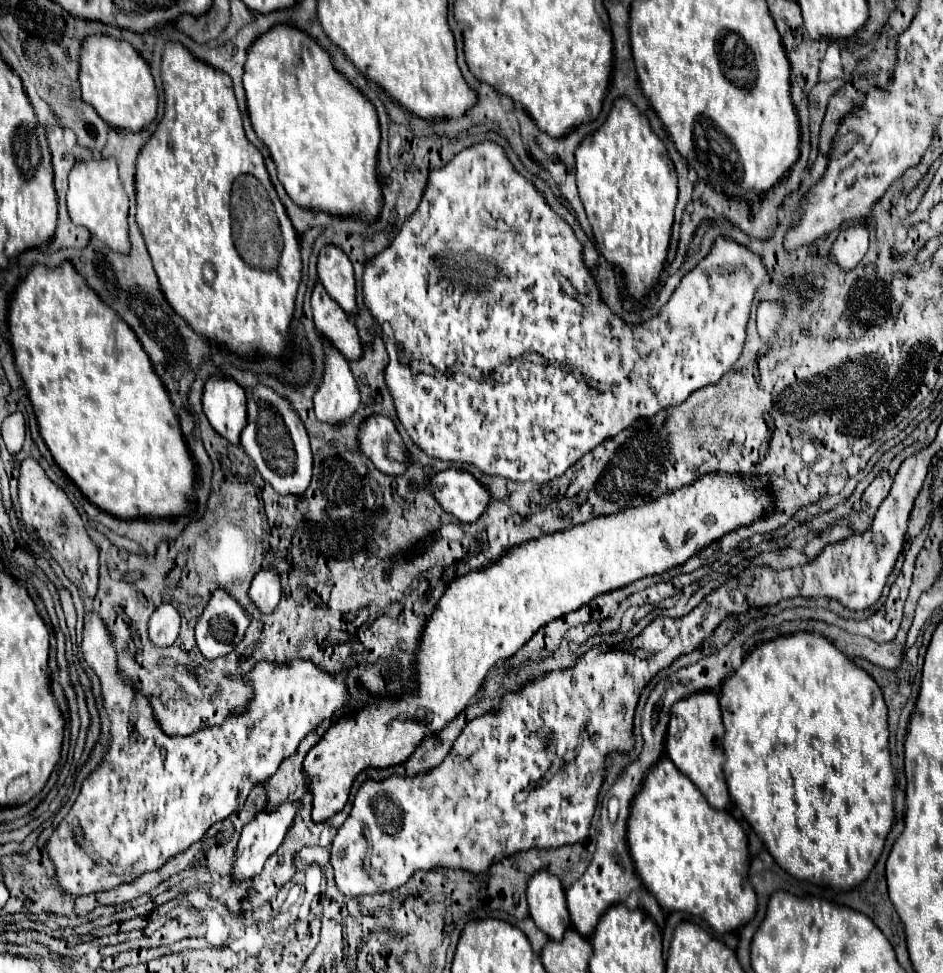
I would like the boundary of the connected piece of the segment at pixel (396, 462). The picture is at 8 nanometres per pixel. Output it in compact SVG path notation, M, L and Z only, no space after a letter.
M370 415L358 429L360 453L386 475L402 475L408 467L406 447L394 423L382 415Z

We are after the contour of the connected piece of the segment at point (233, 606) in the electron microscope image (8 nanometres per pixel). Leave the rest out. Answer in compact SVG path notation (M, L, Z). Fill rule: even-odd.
M216 589L196 623L196 643L206 659L230 653L244 637L250 617L222 589Z

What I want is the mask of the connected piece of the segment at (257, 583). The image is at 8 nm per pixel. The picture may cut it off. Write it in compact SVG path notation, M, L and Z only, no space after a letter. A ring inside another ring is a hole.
M274 569L260 571L254 577L254 581L252 581L252 587L248 591L248 597L250 597L250 603L262 615L274 613L274 609L278 607L278 601L280 601L280 581L278 581L278 573Z

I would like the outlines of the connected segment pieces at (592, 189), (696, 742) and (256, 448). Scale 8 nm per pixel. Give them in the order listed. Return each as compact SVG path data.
M622 97L612 105L604 125L596 133L584 137L574 157L576 157L578 193L584 203L588 221L592 225L598 249L608 263L620 265L624 269L628 293L640 299L658 281L670 243L670 229L674 223L678 189L676 189L676 169L668 157L668 151L664 143L658 139L658 135L652 131L650 121L642 119L634 103Z
M700 691L680 699L670 711L666 751L680 773L684 773L706 797L708 805L714 809L724 809L730 801L726 779L722 773L724 751L722 751L722 717L718 707L718 697L710 691Z
M256 385L248 397L248 423L240 447L252 459L262 479L280 495L302 495L312 479L312 451L306 427L290 401L268 385Z

